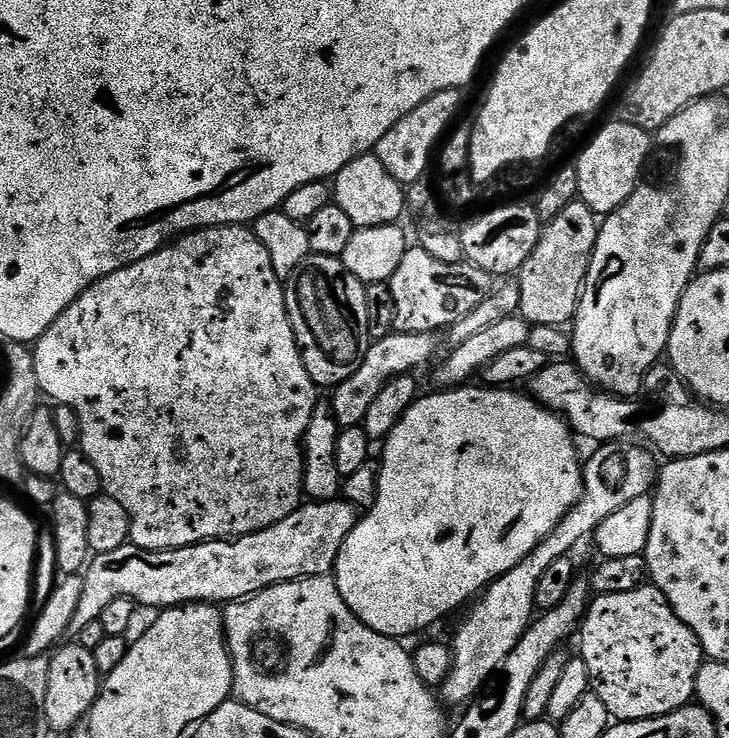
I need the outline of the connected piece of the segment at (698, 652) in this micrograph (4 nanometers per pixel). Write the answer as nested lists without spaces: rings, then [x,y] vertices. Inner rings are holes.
[[[641,586],[626,594],[596,596],[584,613],[579,635],[578,656],[586,662],[586,670],[590,670],[591,691],[602,698],[602,706],[606,706],[613,721],[653,720],[679,708],[689,707],[695,697],[700,665],[706,660],[704,648],[698,642],[694,630],[690,630],[690,626],[676,617],[662,590],[654,586]]]

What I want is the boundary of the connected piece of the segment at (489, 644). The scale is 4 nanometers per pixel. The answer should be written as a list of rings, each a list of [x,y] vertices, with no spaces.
[[[604,442],[592,457],[587,457],[583,465],[584,490],[580,493],[580,501],[572,511],[566,513],[558,526],[546,537],[534,551],[529,553],[514,570],[502,574],[488,585],[479,597],[476,609],[468,616],[468,621],[450,640],[452,650],[452,668],[445,678],[442,691],[443,699],[452,704],[467,705],[472,695],[491,678],[501,671],[504,659],[514,650],[514,646],[522,638],[534,616],[536,603],[534,590],[538,590],[538,578],[558,558],[575,553],[583,536],[591,537],[596,527],[610,514],[622,510],[634,498],[642,498],[653,491],[654,481],[658,475],[657,457],[647,447],[639,448],[632,442]]]

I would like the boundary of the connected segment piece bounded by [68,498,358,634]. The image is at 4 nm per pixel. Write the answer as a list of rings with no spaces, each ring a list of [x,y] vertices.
[[[337,498],[334,500],[317,500],[315,502],[301,503],[299,508],[296,508],[289,516],[282,518],[282,522],[278,522],[274,526],[270,526],[261,532],[252,532],[248,536],[237,536],[235,539],[227,540],[204,540],[200,544],[191,544],[185,548],[171,548],[165,552],[147,552],[145,548],[138,548],[135,544],[129,542],[123,544],[118,550],[110,550],[109,552],[101,552],[93,555],[89,559],[83,573],[82,579],[82,596],[78,598],[78,608],[74,610],[74,616],[68,627],[69,633],[79,634],[82,626],[87,626],[90,622],[94,622],[100,618],[102,610],[106,610],[106,606],[110,602],[114,602],[114,598],[130,598],[141,609],[156,608],[155,610],[163,610],[165,608],[178,608],[182,604],[215,604],[217,606],[227,606],[234,600],[247,600],[256,592],[261,592],[267,588],[272,588],[275,584],[285,584],[291,580],[303,580],[305,576],[327,576],[336,567],[336,559],[342,550],[342,546],[346,542],[346,538],[354,530],[358,519],[357,509],[353,508],[347,500]]]

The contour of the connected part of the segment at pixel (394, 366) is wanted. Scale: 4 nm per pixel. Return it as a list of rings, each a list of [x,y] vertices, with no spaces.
[[[394,330],[386,338],[371,341],[362,358],[362,366],[358,366],[358,370],[354,370],[354,374],[350,374],[346,382],[337,384],[331,393],[332,413],[335,414],[340,427],[361,427],[366,418],[366,410],[370,410],[370,402],[378,398],[378,390],[382,390],[382,386],[396,376],[407,376],[415,373],[415,368],[422,367],[435,354],[436,339],[431,332],[406,334]]]

